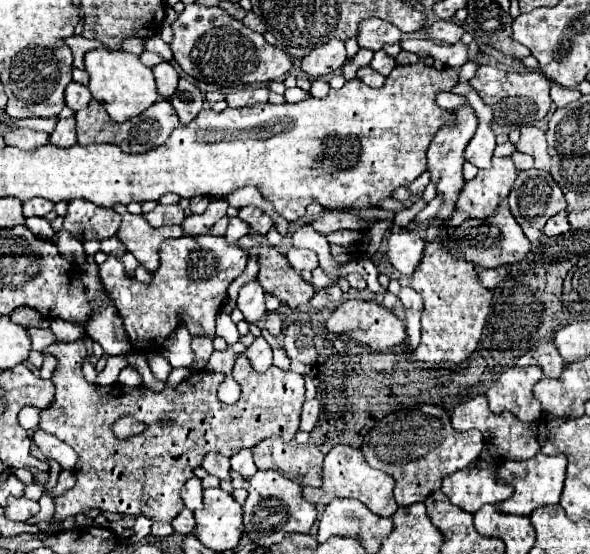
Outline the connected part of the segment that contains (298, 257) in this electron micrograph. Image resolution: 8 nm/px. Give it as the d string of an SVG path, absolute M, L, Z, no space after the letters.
M289 248L285 252L287 262L291 264L291 268L295 272L303 272L303 270L315 270L317 264L317 254L311 250L299 250L299 248Z

